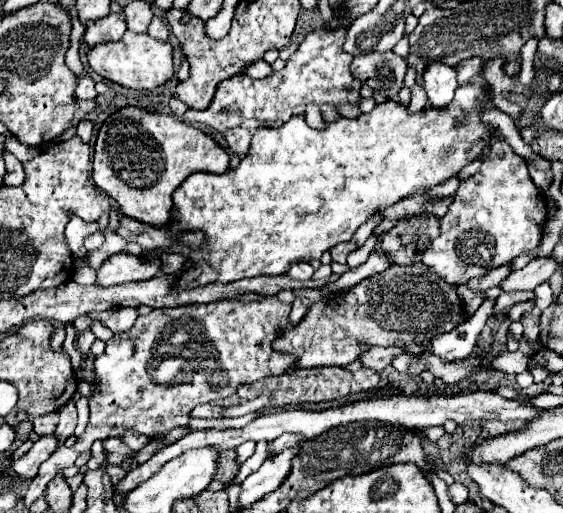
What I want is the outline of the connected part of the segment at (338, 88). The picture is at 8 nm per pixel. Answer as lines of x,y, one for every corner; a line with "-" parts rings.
324,28
312,30
306,36
306,40
298,46
298,50
292,54
292,58
286,62
284,70
274,72
266,80
254,80
246,74
228,78
218,86
210,108
188,110
182,118
186,122
208,124
216,130
228,130
228,128
234,128
234,126
242,124
248,118
270,120
270,122
290,120
292,108
298,106
298,104
308,104
308,102
314,102
318,106
332,104
336,108
340,104
358,106
360,80
356,80
350,74
352,56
342,50
344,36
346,36
344,28
334,30
334,32
328,32

